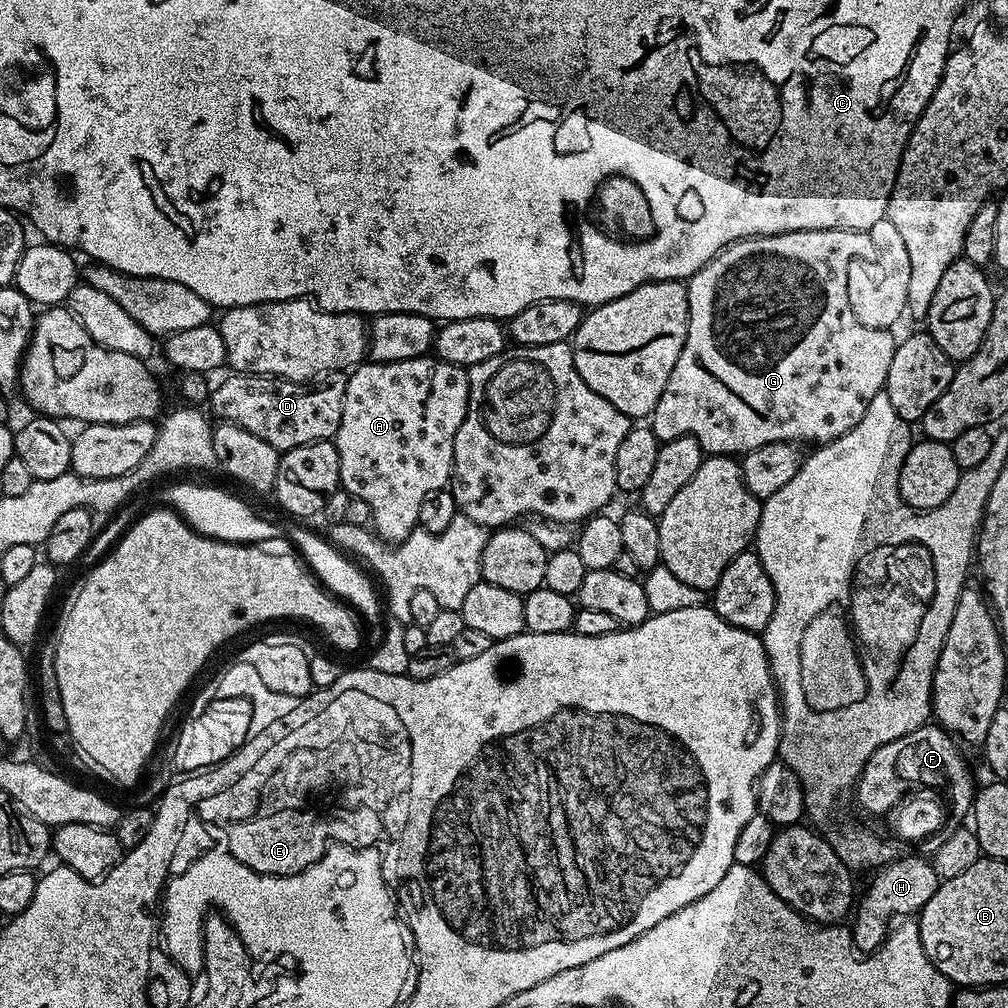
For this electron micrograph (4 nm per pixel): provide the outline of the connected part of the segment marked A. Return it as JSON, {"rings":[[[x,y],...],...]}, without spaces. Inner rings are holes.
{"rings":[[[431,355],[419,356],[413,360],[402,362],[390,362],[389,364],[377,364],[375,362],[364,362],[351,369],[348,376],[348,385],[344,395],[342,406],[342,422],[338,422],[338,430],[334,437],[334,443],[338,450],[338,462],[340,463],[340,488],[347,492],[349,497],[357,496],[366,502],[370,502],[372,511],[371,527],[381,540],[395,546],[401,544],[407,536],[420,523],[420,511],[422,502],[432,492],[438,492],[449,487],[452,479],[452,463],[454,462],[454,438],[458,434],[458,426],[466,418],[468,409],[468,373],[459,364],[451,364]]]}

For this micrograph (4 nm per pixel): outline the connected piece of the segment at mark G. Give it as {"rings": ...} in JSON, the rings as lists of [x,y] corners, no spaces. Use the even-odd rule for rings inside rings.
{"rings":[[[842,228],[806,230],[805,232],[783,232],[782,234],[774,234],[773,236],[747,236],[745,240],[736,240],[733,244],[727,244],[710,262],[706,262],[706,266],[698,269],[686,284],[688,290],[688,333],[686,334],[686,342],[682,346],[682,354],[678,354],[678,362],[674,362],[674,370],[670,370],[670,378],[666,382],[666,390],[662,390],[662,398],[658,398],[658,406],[654,406],[654,410],[652,411],[650,417],[652,433],[661,442],[673,440],[679,436],[693,436],[704,448],[705,453],[714,456],[726,456],[729,454],[749,452],[758,446],[766,446],[766,442],[786,442],[787,440],[801,442],[800,440],[805,440],[806,443],[812,444],[808,446],[819,446],[821,444],[828,444],[842,434],[854,430],[854,426],[858,426],[858,422],[862,422],[862,414],[866,414],[866,406],[870,406],[872,399],[879,392],[884,391],[886,374],[890,374],[890,358],[894,358],[894,350],[898,343],[897,337],[892,337],[891,335],[893,333],[889,329],[870,329],[867,326],[862,326],[861,322],[858,322],[855,318],[854,311],[850,308],[850,302],[847,300],[847,274],[853,271],[854,268],[852,259],[856,256],[856,240],[858,240],[857,233]]]}

